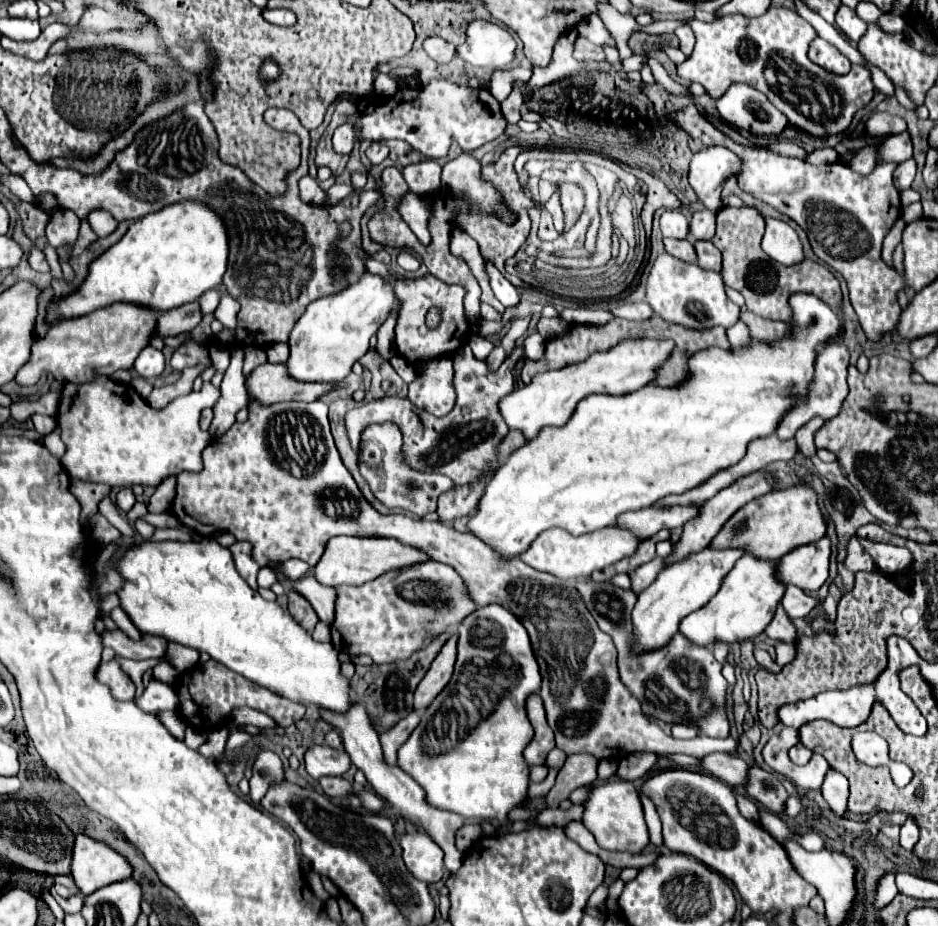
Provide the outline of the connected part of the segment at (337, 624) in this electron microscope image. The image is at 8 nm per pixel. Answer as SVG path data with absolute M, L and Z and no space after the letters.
M428 559L426 563L414 563L414 567L404 567L398 571L388 571L378 579L364 583L360 587L338 587L334 603L334 621L330 625L334 649L350 657L368 655L374 663L394 663L408 659L414 651L422 649L428 637L436 637L446 631L448 625L460 623L466 615L474 611L474 603L468 597L468 587L464 579L454 571L454 567Z

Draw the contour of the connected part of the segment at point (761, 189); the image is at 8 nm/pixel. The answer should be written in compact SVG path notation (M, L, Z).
M694 105L672 113L670 119L688 131L690 137L700 139L706 147L728 147L744 161L744 169L738 175L740 189L788 215L808 233L814 253L846 279L852 307L860 319L862 329L872 341L880 339L882 333L896 327L902 311L896 303L896 293L902 289L902 275L880 259L884 235L892 229L900 213L900 195L892 181L896 163L880 163L868 177L862 177L846 163L810 165L804 159L782 157L766 149L738 145L716 125L712 125Z

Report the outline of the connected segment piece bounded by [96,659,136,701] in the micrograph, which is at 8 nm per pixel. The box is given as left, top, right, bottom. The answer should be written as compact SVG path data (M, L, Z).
M112 659L108 663L100 663L96 673L98 673L98 681L110 687L110 691L114 693L114 699L118 699L118 701L132 701L134 699L136 687L130 681L130 677L120 669L116 659Z

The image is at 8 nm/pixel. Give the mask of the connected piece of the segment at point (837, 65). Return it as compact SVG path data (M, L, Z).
M816 37L812 43L810 43L810 49L808 49L808 57L812 63L824 67L826 71L834 73L834 75L846 75L850 71L850 61L830 43L826 43L824 39Z

